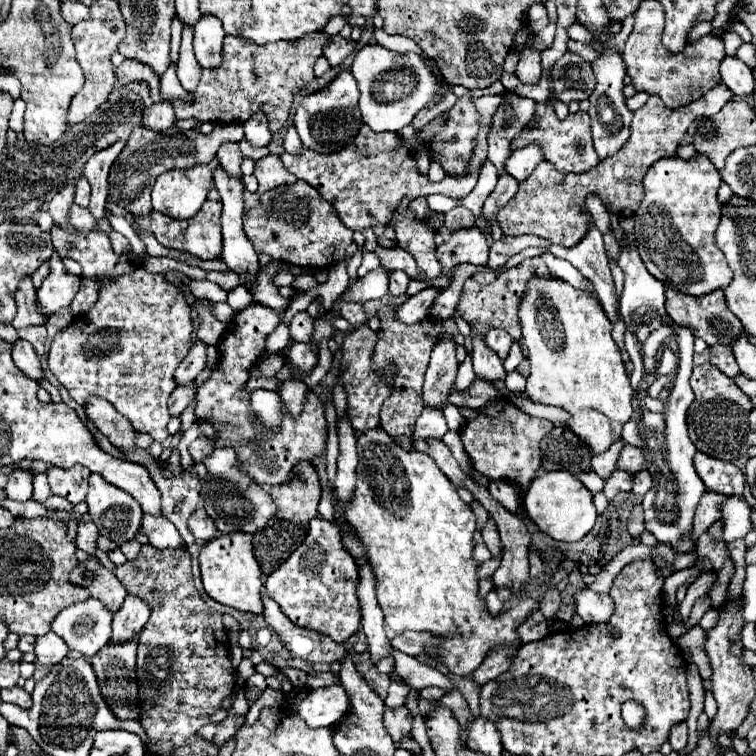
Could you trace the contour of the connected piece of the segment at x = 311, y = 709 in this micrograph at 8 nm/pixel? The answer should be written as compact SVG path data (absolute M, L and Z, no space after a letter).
M341 684L311 690L299 704L299 716L311 728L333 726L349 710L349 696Z

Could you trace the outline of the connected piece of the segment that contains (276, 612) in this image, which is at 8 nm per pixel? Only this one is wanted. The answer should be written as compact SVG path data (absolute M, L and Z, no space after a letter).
M263 596L263 604L265 604L263 612L265 622L277 634L277 638L283 642L283 646L289 650L293 658L301 658L313 664L317 662L333 664L345 660L347 652L343 644L335 644L323 632L299 628L281 612L281 608L269 596Z

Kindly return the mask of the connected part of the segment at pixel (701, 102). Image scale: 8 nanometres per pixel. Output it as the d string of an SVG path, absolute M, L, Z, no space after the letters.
M718 84L715 88L709 90L707 94L703 94L703 98L679 108L679 110L671 110L671 108L665 108L665 104L661 102L659 96L649 96L647 104L639 110L633 112L633 122L631 122L631 138L627 140L627 144L611 158L599 162L593 170L585 172L585 174L561 174L555 167L544 160L541 162L531 176L519 184L519 190L517 194L513 196L511 202L507 202L507 206L497 214L497 222L499 222L499 228L505 236L521 236L521 234L533 234L533 236L539 236L539 238L545 238L549 240L551 244L559 244L559 246L565 246L565 248L571 248L575 246L575 242L579 242L579 238L583 238L583 234L587 234L587 226L593 224L589 222L591 216L587 218L587 206L585 206L585 200L589 194L595 194L599 196L603 202L605 202L605 208L615 214L615 216L633 216L635 210L639 208L641 200L643 200L643 176L645 172L651 168L651 164L655 164L657 160L661 158L671 158L671 156L677 156L677 146L681 144L681 138L683 134L687 132L689 124L701 116L713 116L717 114L723 104L727 100L731 100L733 92L729 92L729 89L723 84Z

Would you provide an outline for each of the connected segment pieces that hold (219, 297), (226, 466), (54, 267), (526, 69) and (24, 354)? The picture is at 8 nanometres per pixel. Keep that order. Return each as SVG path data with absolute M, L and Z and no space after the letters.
M191 280L190 289L192 294L198 299L207 299L212 302L226 302L228 292L217 284L208 280Z
M215 448L209 458L205 458L205 466L211 474L225 474L233 484L245 488L255 484L247 474L241 474L237 468L237 456L233 448Z
M54 250L49 260L49 276L37 290L37 302L43 314L55 314L59 308L69 306L81 286L81 278L67 272L59 254Z
M525 48L521 50L521 60L517 64L515 76L523 84L537 84L541 80L543 68L541 68L541 52L537 48Z
M19 340L17 344L13 344L13 360L19 366L19 370L23 370L23 374L29 374L29 378L37 384L41 384L41 380L45 378L43 374L43 366L39 362L37 352L33 350L33 346L25 340Z

